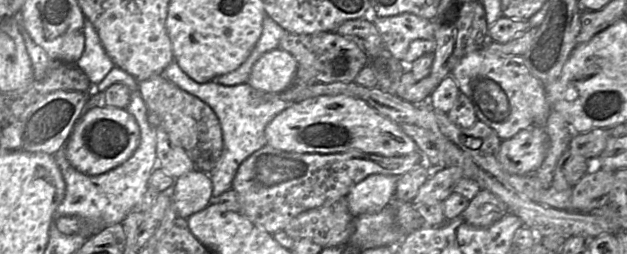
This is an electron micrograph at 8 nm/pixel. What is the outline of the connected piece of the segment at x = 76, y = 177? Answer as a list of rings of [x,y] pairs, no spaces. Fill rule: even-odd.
[[[114,67],[106,77],[96,86],[95,91],[89,94],[87,109],[103,107],[103,92],[113,84],[122,84],[132,93],[127,111],[135,118],[140,130],[140,142],[132,156],[123,164],[100,175],[90,176],[74,169],[64,153],[55,154],[56,162],[65,181],[65,195],[54,212],[54,218],[74,216],[84,220],[101,222],[104,226],[121,224],[129,212],[139,206],[143,195],[148,189],[148,179],[157,167],[156,157],[156,129],[148,121],[148,108],[143,100],[139,82],[133,76],[118,67]]]

